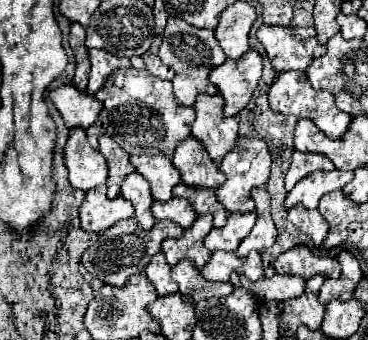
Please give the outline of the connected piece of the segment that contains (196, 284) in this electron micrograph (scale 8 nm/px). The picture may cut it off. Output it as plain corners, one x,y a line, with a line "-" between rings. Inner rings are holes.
181,260
171,268
173,280
179,284
179,292
193,302
199,302
203,298
213,298
213,296
227,296
233,292
231,282
211,282
203,280
201,272
191,264
191,260

